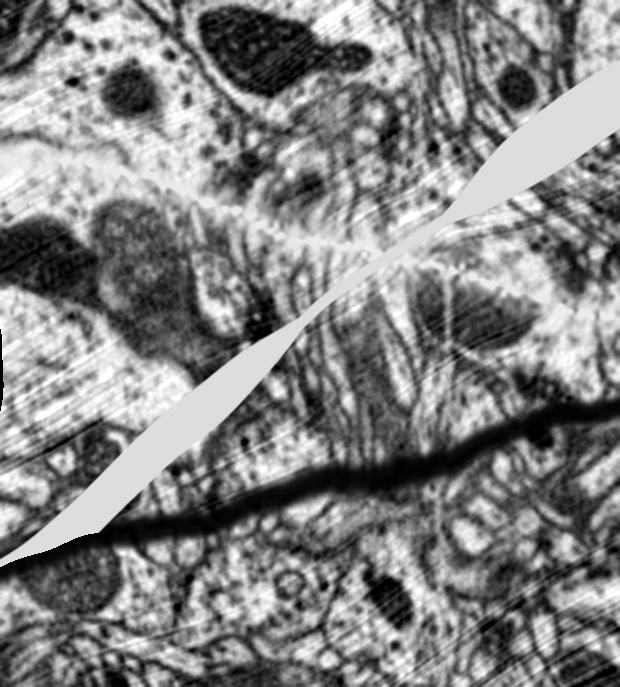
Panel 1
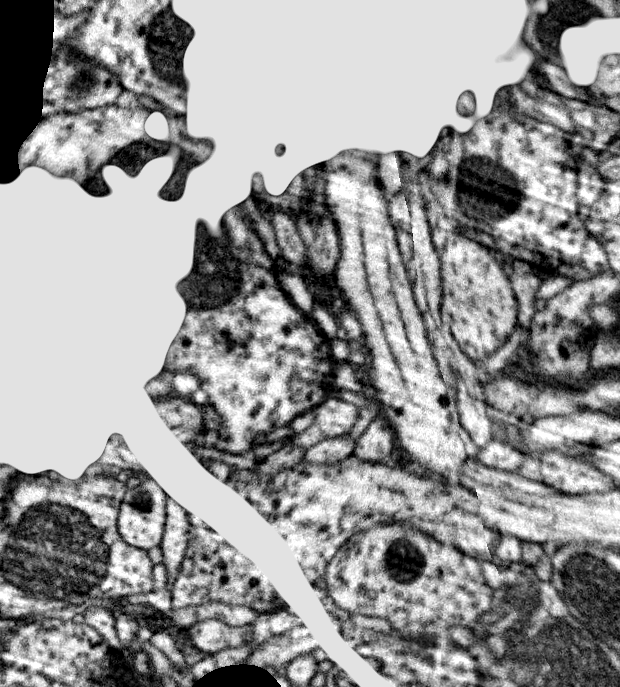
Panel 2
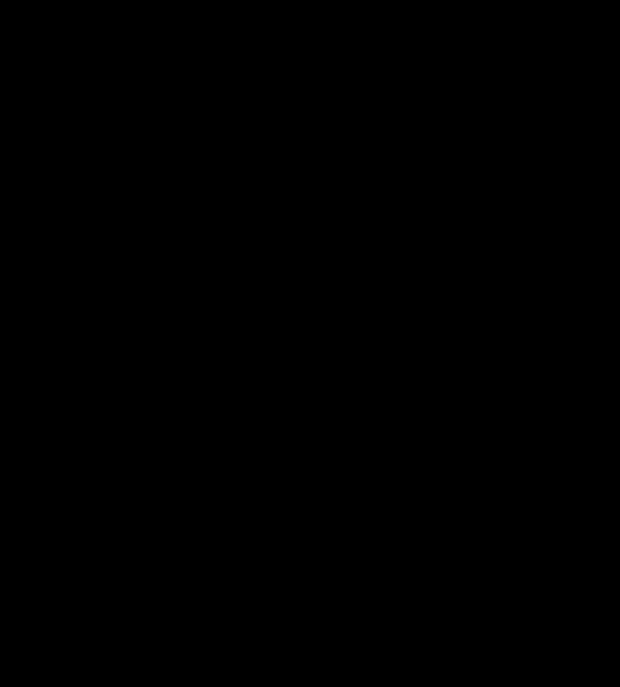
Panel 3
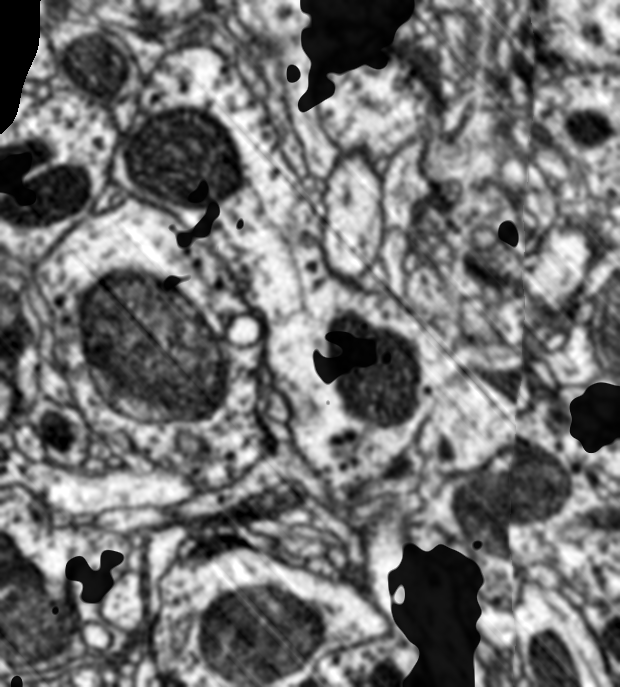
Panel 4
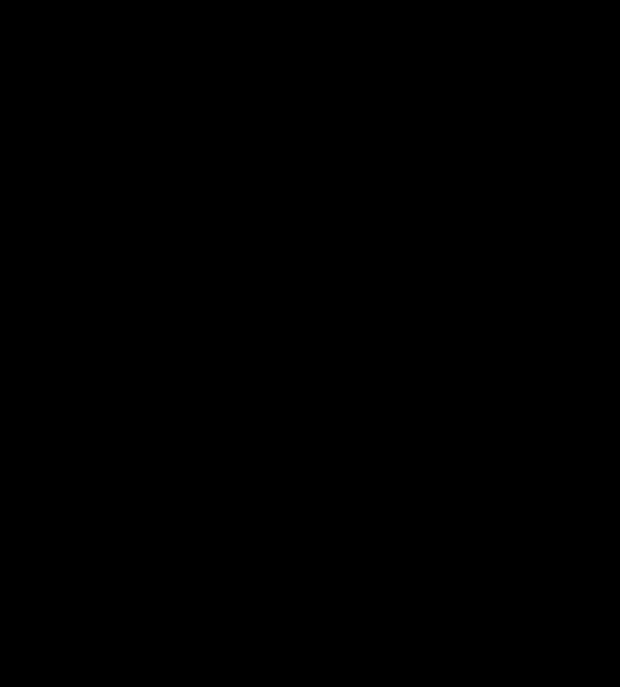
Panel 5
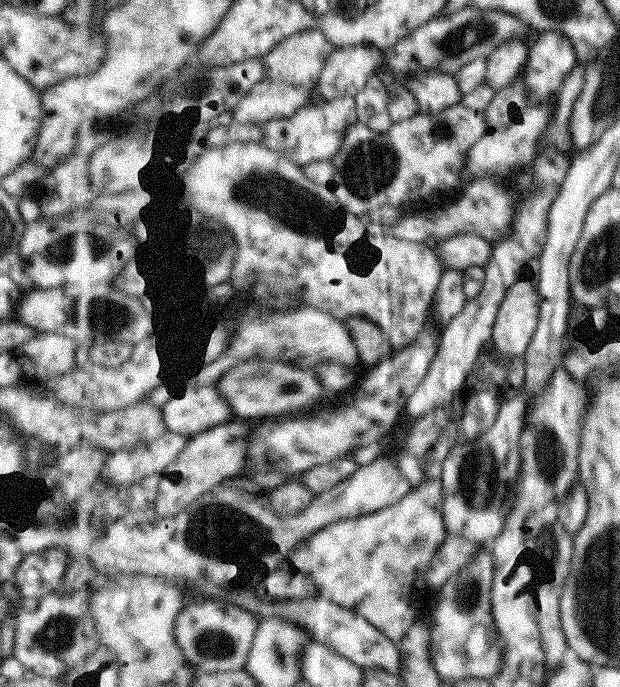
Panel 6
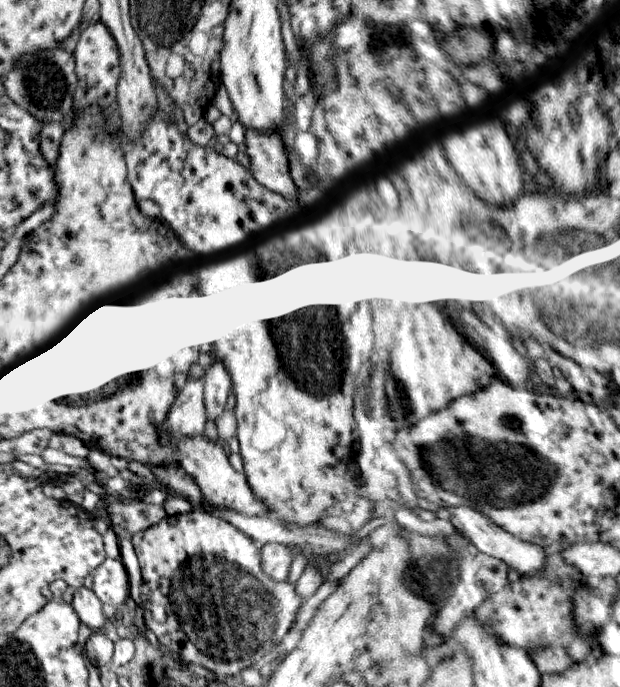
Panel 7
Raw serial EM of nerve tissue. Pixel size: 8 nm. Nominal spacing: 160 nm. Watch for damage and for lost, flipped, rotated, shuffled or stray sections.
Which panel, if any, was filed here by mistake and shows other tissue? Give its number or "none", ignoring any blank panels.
6

